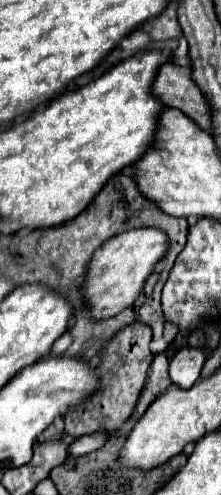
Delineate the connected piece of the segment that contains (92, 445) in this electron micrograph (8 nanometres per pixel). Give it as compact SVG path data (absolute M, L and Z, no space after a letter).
M95 432L91 436L83 436L83 438L77 438L71 442L71 448L69 448L69 454L71 456L83 456L83 454L89 454L89 452L95 452L99 450L105 440L109 438L107 432Z

